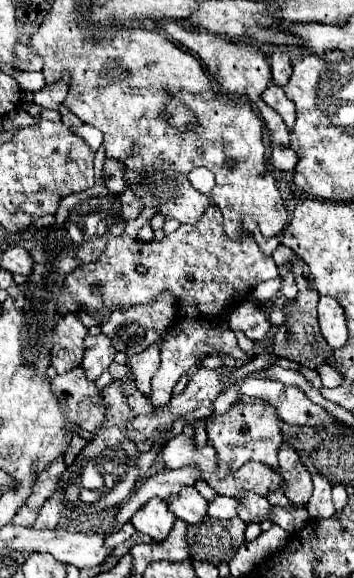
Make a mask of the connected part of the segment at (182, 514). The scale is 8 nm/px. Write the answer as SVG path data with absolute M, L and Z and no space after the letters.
M185 486L177 496L171 496L167 500L167 506L177 518L185 520L187 524L197 524L207 516L207 500L193 486Z

